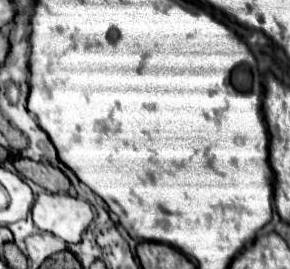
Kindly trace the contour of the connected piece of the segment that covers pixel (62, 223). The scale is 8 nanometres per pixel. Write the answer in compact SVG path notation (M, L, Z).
M41 192L33 206L33 222L39 230L51 232L65 242L79 242L93 220L93 208L69 194Z

